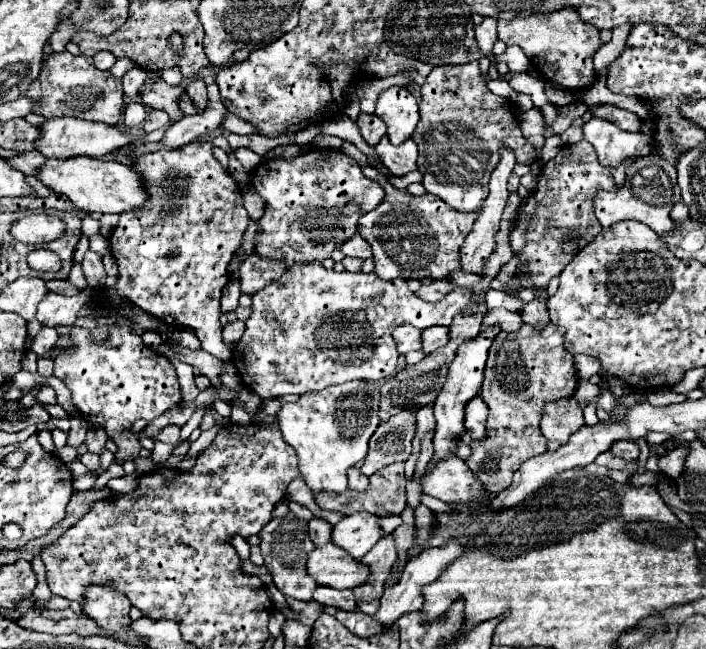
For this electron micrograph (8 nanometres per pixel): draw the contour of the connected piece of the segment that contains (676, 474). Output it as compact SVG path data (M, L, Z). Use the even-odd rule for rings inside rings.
M679 444L675 450L671 450L669 454L659 458L659 470L671 480L681 478L687 454L689 454L689 444Z

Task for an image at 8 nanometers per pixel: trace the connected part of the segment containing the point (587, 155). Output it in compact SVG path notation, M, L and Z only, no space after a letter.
M581 140L571 146L563 146L553 160L543 164L537 176L537 188L525 196L519 206L513 228L509 230L509 242L513 254L519 258L519 274L535 290L545 290L547 282L575 258L603 230L593 216L593 196L599 190L619 190L625 182L627 168L637 158L621 162L617 168L605 168L599 164L593 146Z

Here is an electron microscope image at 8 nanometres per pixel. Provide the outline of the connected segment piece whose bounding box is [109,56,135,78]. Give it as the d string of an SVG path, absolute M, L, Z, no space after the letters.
M125 56L125 58L117 58L117 62L113 64L113 68L111 68L109 72L111 72L113 76L119 76L119 78L121 78L121 76L123 76L123 74L127 74L133 66L135 66L135 64L133 64L133 60Z

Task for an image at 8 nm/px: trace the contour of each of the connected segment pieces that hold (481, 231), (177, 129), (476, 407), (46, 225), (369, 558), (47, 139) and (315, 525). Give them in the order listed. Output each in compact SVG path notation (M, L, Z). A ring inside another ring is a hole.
M501 148L501 160L497 164L497 168L491 172L491 178L489 178L489 196L479 212L479 218L473 226L473 230L469 232L469 236L465 238L463 246L461 246L461 270L463 272L473 272L473 274L481 274L483 268L485 268L485 262L489 260L491 252L495 250L495 236L499 232L499 224L501 224L501 214L503 214L503 208L505 208L505 202L507 202L507 178L511 176L513 172L513 166L515 166L515 156L513 156L513 150L511 148Z
M215 82L207 84L207 90L209 90L209 104L207 104L205 112L195 114L195 116L185 116L177 124L171 124L161 140L165 146L181 148L185 144L191 144L193 140L197 140L203 134L215 132L223 124L227 110L219 100L217 84Z
M475 396L473 400L469 400L467 408L465 408L465 434L463 434L463 442L465 444L475 444L485 440L487 436L487 408L483 406L481 396Z
M29 214L11 224L11 236L27 244L55 240L63 234L63 230L65 230L63 222L57 216L47 214Z
M385 534L373 548L367 552L361 562L369 564L371 574L389 574L393 564L397 562L397 546L395 546L395 536Z
M51 118L39 128L41 128L41 138L37 140L35 148L47 158L73 158L73 156L99 158L117 150L119 146L133 142L133 136L125 130L119 130L117 126L109 126L101 122L87 122L81 118Z
M313 518L309 522L309 536L311 536L315 546L327 544L331 540L331 530L333 530L333 526L321 518Z

